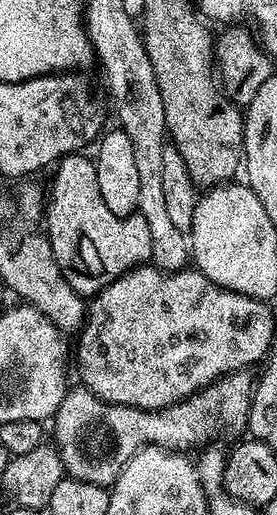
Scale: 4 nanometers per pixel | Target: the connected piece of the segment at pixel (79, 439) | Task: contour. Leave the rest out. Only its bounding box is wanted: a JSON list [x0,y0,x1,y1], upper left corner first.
[52,371,255,487]

